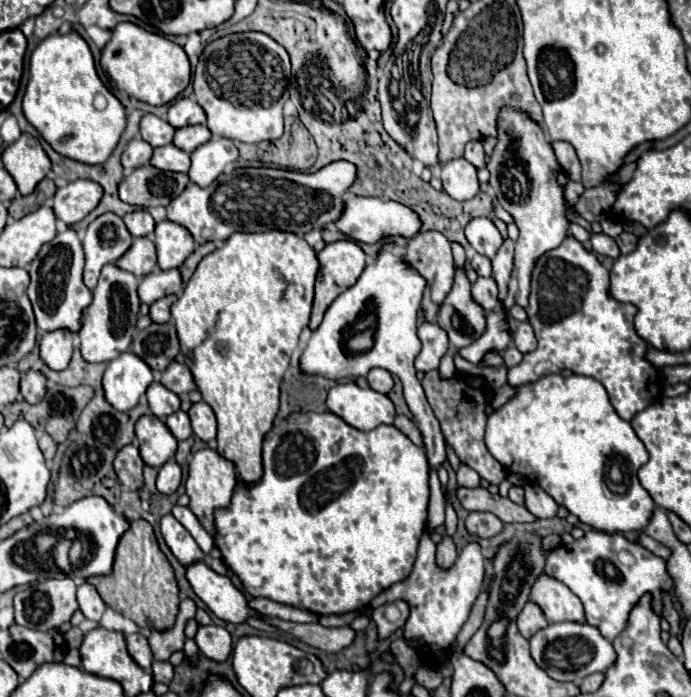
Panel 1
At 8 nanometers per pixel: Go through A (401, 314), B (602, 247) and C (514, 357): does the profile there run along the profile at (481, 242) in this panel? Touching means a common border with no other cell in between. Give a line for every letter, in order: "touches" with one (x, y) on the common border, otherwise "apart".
A: apart
B: apart
C: apart

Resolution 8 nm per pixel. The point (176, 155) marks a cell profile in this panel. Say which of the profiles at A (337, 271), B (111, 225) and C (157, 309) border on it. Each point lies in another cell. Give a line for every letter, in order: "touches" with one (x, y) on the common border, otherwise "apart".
A: apart
B: apart
C: apart

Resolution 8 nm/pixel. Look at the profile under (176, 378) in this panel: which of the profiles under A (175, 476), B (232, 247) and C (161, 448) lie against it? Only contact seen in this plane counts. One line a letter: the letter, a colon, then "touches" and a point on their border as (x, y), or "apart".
A: apart
B: touches (193, 380)
C: apart

